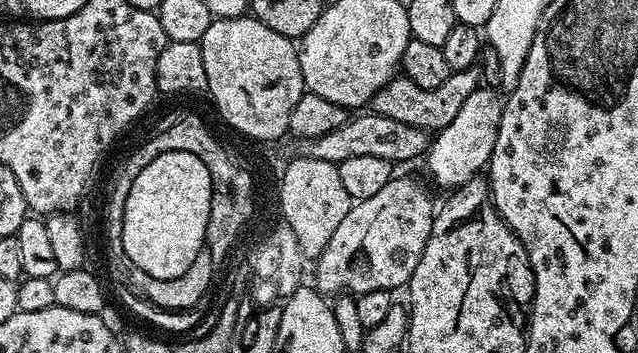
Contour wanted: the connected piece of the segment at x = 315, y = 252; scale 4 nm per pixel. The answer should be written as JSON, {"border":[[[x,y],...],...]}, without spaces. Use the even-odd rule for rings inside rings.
{"border":[[[301,155],[294,157],[281,170],[278,186],[280,209],[285,226],[295,233],[299,247],[298,253],[305,260],[316,261],[354,201],[348,195],[348,191],[344,190],[344,183],[341,182],[337,165]]]}

